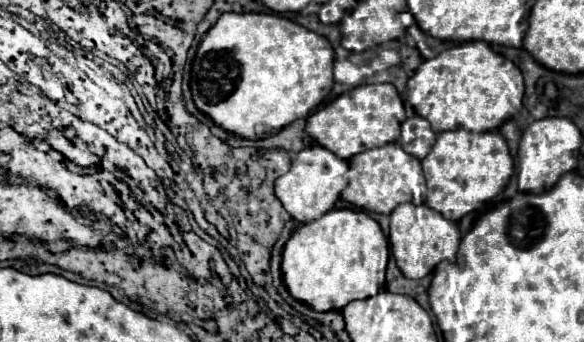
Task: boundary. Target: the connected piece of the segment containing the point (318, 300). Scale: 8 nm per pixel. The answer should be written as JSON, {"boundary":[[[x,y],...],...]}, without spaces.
{"boundary":[[[330,210],[322,218],[294,230],[282,252],[282,280],[296,300],[306,302],[316,312],[342,310],[352,300],[364,300],[380,292],[380,288],[385,285],[389,257],[387,237],[378,222],[372,220],[366,212]]]}

